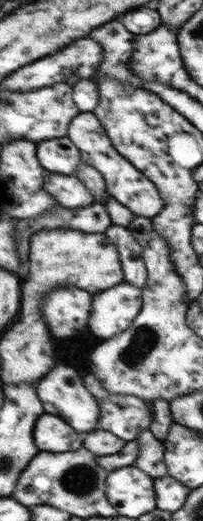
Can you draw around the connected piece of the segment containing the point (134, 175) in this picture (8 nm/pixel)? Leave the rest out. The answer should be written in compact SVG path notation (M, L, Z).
M93 112L77 114L68 125L66 137L79 149L83 163L102 173L108 193L121 205L130 209L134 215L152 218L163 209L164 201L161 199L158 187L113 148L105 128Z

